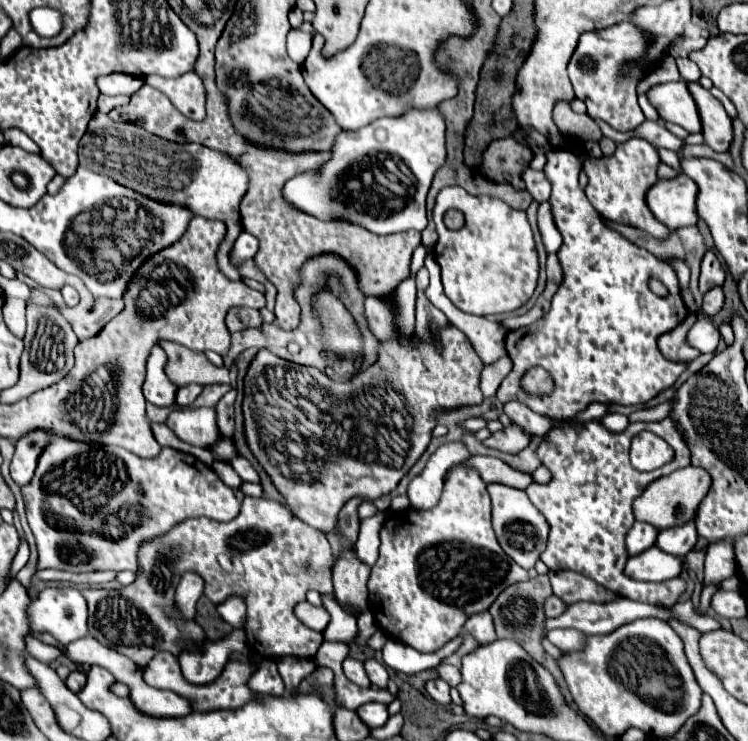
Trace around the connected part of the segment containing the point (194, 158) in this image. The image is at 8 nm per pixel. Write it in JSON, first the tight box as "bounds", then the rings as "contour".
{"bounds":[79,113,255,279],"contour":[[[97,113],[81,139],[79,165],[89,167],[97,173],[105,173],[113,181],[149,199],[157,199],[159,203],[189,207],[193,215],[211,221],[223,221],[227,225],[227,233],[221,241],[221,247],[217,249],[219,271],[229,279],[237,279],[241,275],[255,279],[255,265],[251,261],[243,263],[241,271],[237,271],[229,263],[229,249],[233,247],[237,235],[243,231],[239,201],[247,191],[247,173],[227,155],[221,155],[201,144],[192,144],[193,146],[196,147],[193,151],[175,151],[175,145],[171,141],[159,139],[131,123],[115,123],[107,115]]]}

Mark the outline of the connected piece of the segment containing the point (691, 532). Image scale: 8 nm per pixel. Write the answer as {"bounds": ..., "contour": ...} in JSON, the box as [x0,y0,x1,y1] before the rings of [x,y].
{"bounds":[657,521,697,557],"contour":[[[693,521],[685,523],[683,527],[673,527],[673,529],[665,529],[657,535],[657,549],[669,553],[669,555],[677,555],[677,557],[685,557],[693,545],[697,543],[697,531]]]}

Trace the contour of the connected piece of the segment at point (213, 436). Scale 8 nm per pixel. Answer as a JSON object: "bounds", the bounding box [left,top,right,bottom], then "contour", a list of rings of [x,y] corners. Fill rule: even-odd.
{"bounds":[167,409,219,447],"contour":[[[177,409],[169,415],[167,427],[185,443],[195,447],[211,447],[219,439],[215,409]]]}

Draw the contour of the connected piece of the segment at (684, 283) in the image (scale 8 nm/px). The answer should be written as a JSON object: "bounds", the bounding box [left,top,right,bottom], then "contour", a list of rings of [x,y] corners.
{"bounds":[669,260,690,291],"contour":[[[672,260],[669,262],[672,264],[672,268],[674,269],[677,279],[679,279],[679,287],[681,287],[681,291],[685,291],[687,287],[689,287],[690,281],[690,269],[680,260]]]}

